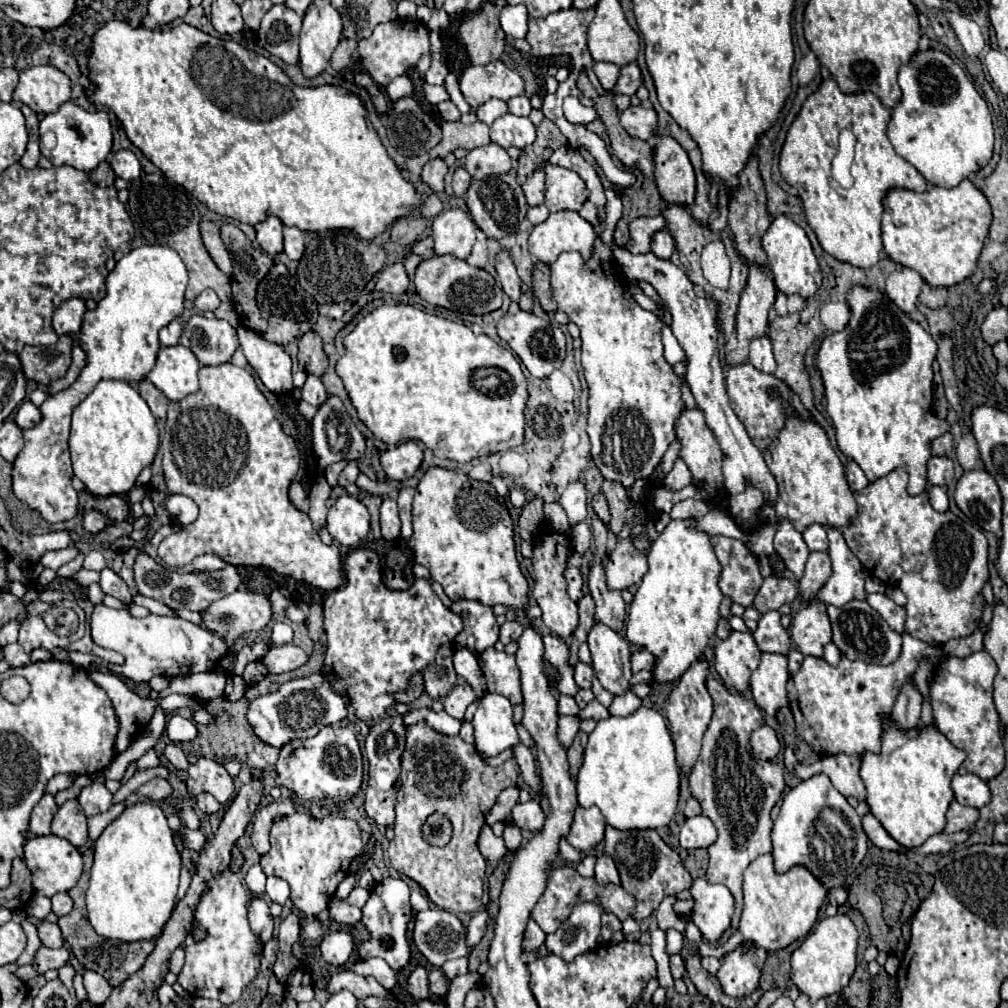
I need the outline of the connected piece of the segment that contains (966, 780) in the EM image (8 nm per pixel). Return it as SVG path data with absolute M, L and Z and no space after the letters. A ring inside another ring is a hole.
M955 774L951 780L951 788L955 794L955 800L963 806L983 808L991 800L991 792L987 782L983 782L975 774Z

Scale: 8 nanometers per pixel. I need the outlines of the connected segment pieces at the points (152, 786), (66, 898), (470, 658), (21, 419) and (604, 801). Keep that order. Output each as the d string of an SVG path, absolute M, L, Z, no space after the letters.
M151 778L149 782L145 782L139 790L137 790L139 796L143 798L149 798L149 800L165 800L171 796L171 786L165 778Z
M67 892L55 894L55 896L51 898L51 902L53 902L53 912L55 912L57 916L65 916L65 914L69 914L69 912L73 910L73 900L71 900L71 896L69 896Z
M465 648L457 650L453 656L453 662L455 662L457 676L461 676L465 680L465 684L469 684L473 688L475 696L481 698L487 688L485 688L485 676L481 676L481 668L479 668L475 654Z
M25 400L25 402L19 406L17 414L15 414L15 422L17 422L19 428L23 428L23 430L33 428L33 426L37 426L37 424L41 422L41 410L39 410L31 400Z
M641 706L631 716L609 716L597 722L577 774L577 796L579 806L597 806L605 822L617 830L661 828L675 814L679 782L675 748L665 718Z

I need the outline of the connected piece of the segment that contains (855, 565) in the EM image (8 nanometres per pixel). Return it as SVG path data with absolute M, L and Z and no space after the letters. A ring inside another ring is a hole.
M827 528L829 536L829 554L833 562L831 578L815 592L815 598L833 604L837 608L845 606L849 600L867 600L865 592L865 574L861 562L849 552L841 530Z

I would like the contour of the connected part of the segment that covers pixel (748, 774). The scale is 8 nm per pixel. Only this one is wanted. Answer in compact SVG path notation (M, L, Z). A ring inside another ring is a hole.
M707 678L707 690L713 698L713 718L703 734L703 748L699 762L689 776L691 794L701 802L703 814L717 826L719 838L707 848L709 866L705 878L709 882L725 884L735 898L735 914L731 928L739 926L743 910L743 872L763 854L771 852L771 808L782 799L785 780L783 766L775 762L757 762L749 748L749 736L763 726L763 714L755 702L739 692L729 690L721 678Z

